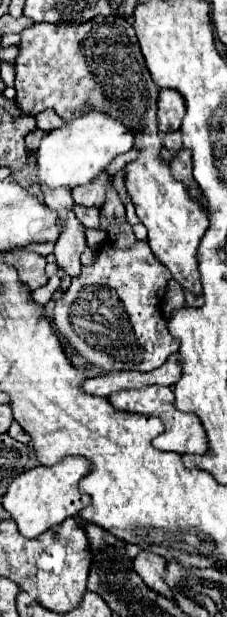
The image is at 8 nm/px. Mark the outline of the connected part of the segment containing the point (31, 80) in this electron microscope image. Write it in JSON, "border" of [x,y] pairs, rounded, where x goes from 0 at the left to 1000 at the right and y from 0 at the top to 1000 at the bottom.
{"border":[[[423,26],[370,39],[308,42],[308,39],[150,39],[141,45],[97,49],[88,55],[88,84],[70,91],[70,165],[106,178],[106,185],[176,185],[185,178],[220,175],[291,198],[335,191],[352,178],[388,169],[432,178],[458,178],[493,191],[529,191],[564,207],[599,217],[599,237],[617,243],[608,256],[573,263],[555,276],[555,305],[599,334],[599,347],[617,360],[652,370],[652,392],[687,418],[758,441],[758,451],[846,476],[881,480],[881,444],[872,444],[872,395],[899,376],[925,366],[916,344],[828,318],[811,298],[775,295],[749,282],[749,269],[705,259],[714,240],[714,217],[696,214],[687,201],[687,165],[696,165],[696,139],[670,133],[661,117],[634,104],[599,49],[546,29],[511,26]]]}

